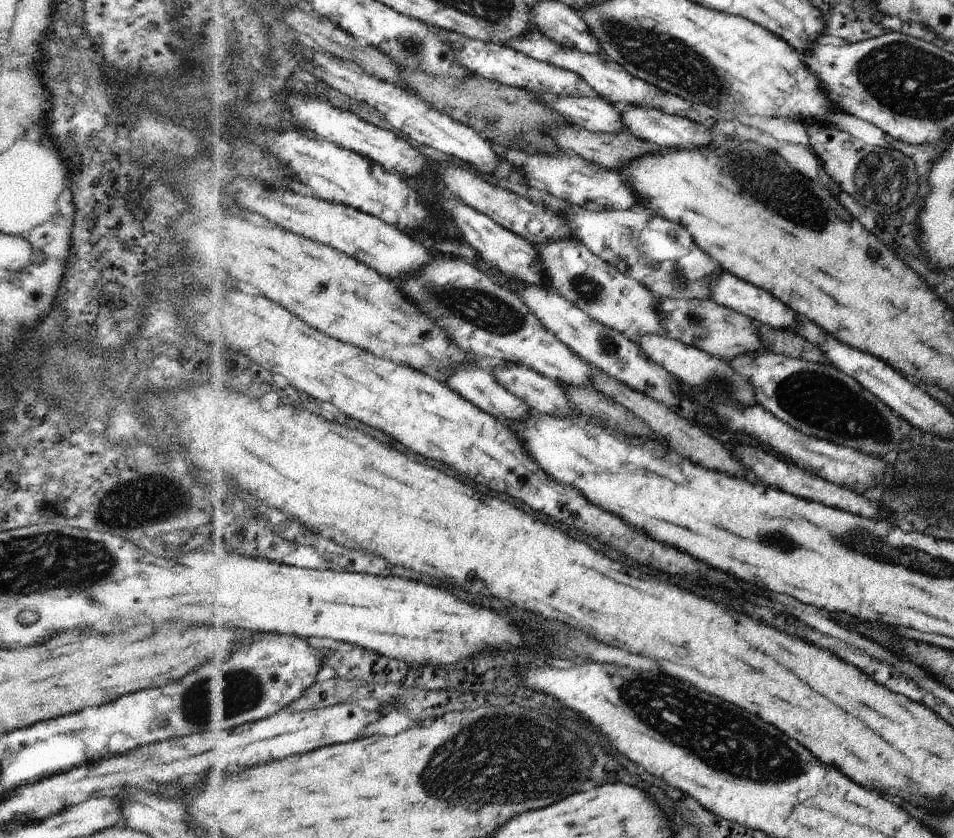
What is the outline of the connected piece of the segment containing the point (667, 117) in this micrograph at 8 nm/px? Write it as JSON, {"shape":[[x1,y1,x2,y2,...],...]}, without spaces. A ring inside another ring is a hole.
{"shape":[[628,104,620,113,622,124,638,138,650,140,660,148,694,148,708,144,715,135,710,130,699,133,694,130,694,122,674,114,660,112,656,108,644,108,636,104]]}

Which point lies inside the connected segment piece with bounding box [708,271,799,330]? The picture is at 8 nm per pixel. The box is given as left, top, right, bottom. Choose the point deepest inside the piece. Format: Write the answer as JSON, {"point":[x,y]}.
{"point":[726,289]}

